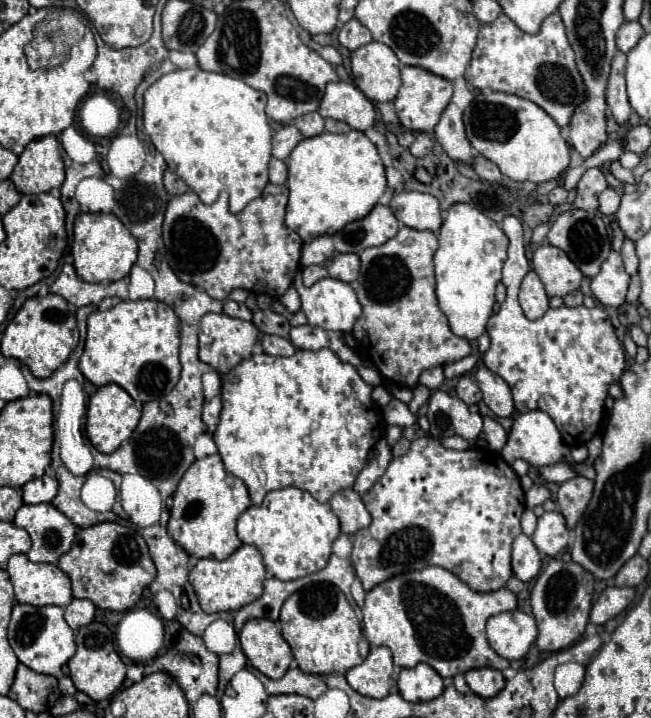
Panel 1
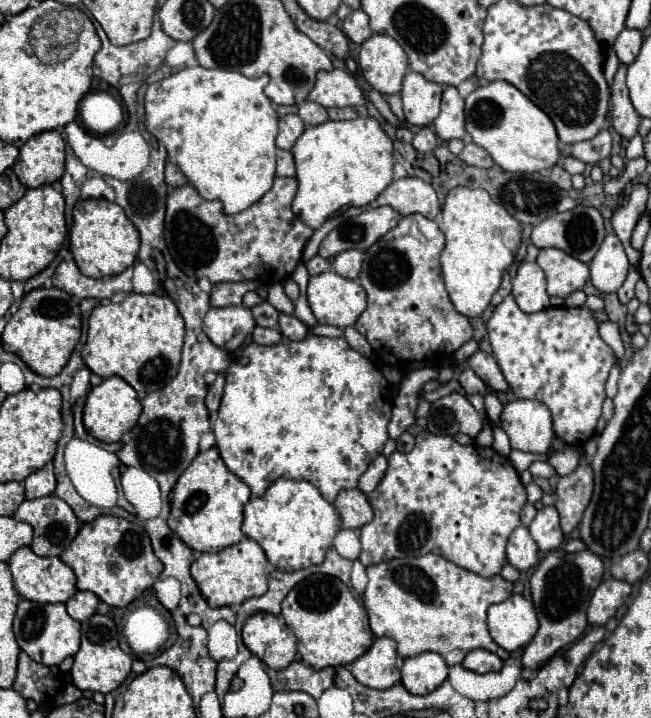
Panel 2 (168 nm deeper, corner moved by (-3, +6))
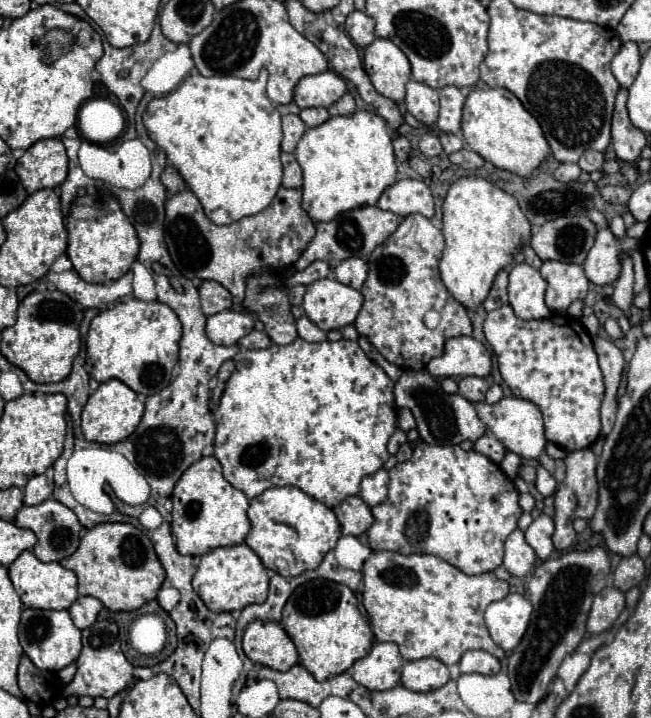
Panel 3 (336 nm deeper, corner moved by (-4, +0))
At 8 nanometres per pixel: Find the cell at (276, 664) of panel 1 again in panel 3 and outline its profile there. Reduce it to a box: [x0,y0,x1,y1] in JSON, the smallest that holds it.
[243,621,297,671]

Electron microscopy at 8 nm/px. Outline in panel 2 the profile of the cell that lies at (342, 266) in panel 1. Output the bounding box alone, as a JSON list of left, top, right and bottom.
[332,249,362,279]

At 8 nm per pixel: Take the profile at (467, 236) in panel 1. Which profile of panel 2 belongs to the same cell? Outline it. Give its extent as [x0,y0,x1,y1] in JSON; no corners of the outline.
[440,187,520,317]

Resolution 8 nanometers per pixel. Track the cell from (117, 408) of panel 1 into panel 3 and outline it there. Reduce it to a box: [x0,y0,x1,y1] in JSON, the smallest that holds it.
[81,379,143,445]

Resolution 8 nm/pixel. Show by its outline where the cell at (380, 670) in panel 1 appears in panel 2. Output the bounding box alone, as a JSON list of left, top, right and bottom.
[350,637,400,689]

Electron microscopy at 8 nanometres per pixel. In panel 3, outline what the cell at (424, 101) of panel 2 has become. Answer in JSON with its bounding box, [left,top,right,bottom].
[405,79,439,125]

